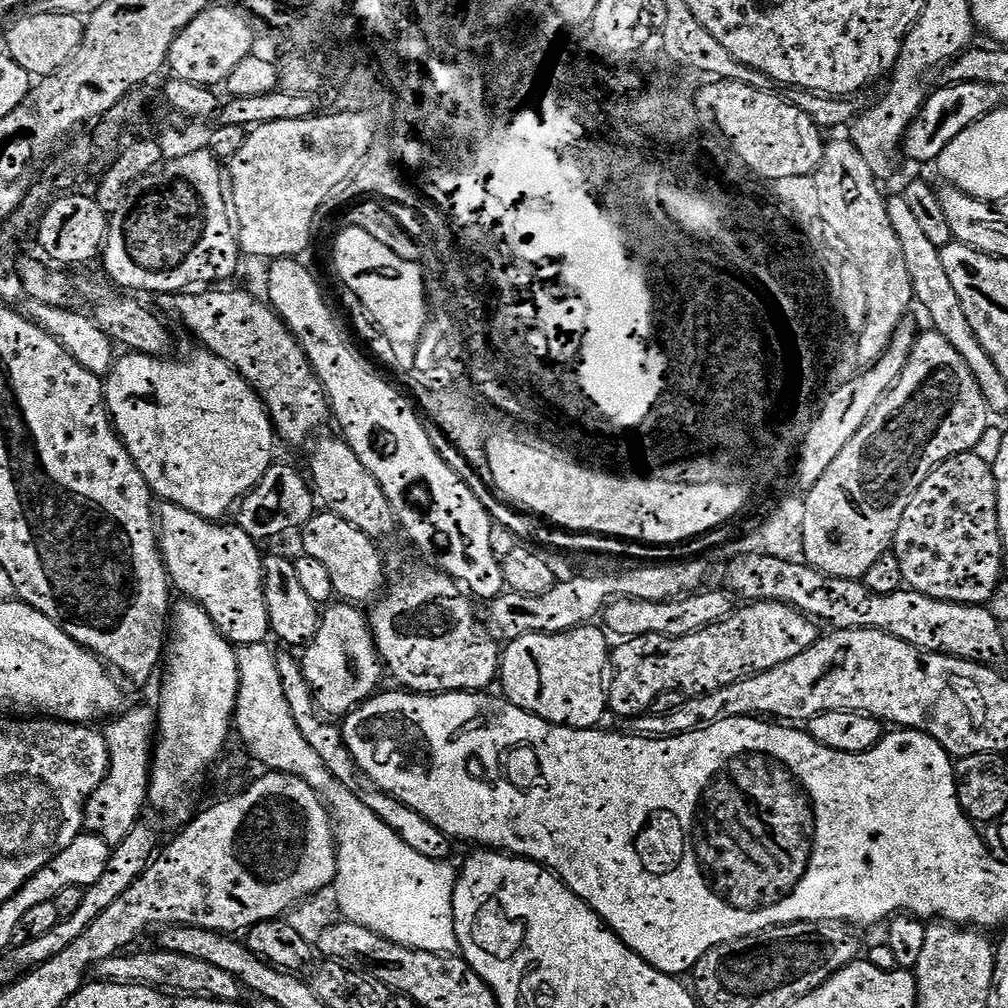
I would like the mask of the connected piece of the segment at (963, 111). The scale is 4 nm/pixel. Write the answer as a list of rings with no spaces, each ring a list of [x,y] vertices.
[[[951,83],[925,99],[923,109],[909,128],[902,144],[904,154],[914,162],[937,161],[961,133],[995,111],[1000,105],[1001,89],[984,83]]]

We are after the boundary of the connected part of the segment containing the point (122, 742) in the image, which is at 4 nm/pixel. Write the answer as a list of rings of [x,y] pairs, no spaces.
[[[128,712],[125,716],[119,716],[111,721],[113,724],[109,726],[108,734],[106,732],[108,774],[98,786],[98,790],[92,793],[82,816],[83,827],[88,827],[85,829],[91,835],[99,837],[109,846],[120,844],[137,825],[136,815],[142,808],[142,802],[138,798],[140,756],[150,756],[150,752],[140,752],[140,744],[144,744],[144,736],[152,738],[154,734],[153,717],[151,720],[140,712]]]

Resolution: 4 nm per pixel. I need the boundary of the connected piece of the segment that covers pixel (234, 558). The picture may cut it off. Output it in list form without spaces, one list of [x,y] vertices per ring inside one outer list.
[[[161,503],[158,508],[158,547],[171,587],[181,592],[181,597],[195,602],[204,609],[213,626],[233,646],[262,644],[269,639],[268,607],[264,601],[264,566],[257,541],[252,540],[237,526],[223,528],[220,522],[203,520],[176,504]]]

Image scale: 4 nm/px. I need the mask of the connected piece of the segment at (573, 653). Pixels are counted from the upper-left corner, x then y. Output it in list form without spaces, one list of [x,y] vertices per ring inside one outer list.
[[[600,626],[572,628],[568,632],[550,634],[526,634],[517,640],[507,641],[500,658],[498,684],[506,691],[506,699],[514,706],[534,714],[551,724],[567,728],[597,727],[608,708],[606,673],[610,668],[610,644],[605,629]]]

